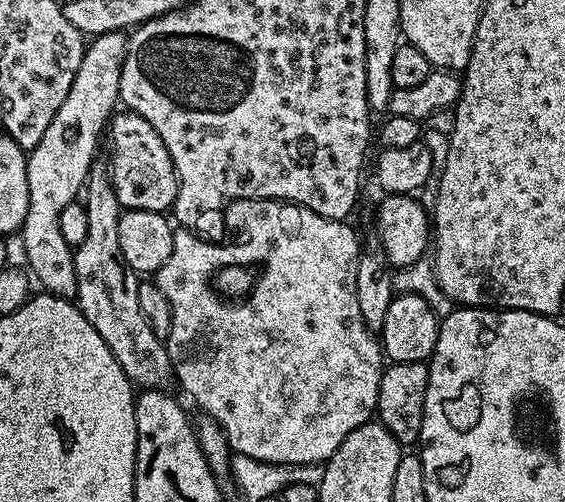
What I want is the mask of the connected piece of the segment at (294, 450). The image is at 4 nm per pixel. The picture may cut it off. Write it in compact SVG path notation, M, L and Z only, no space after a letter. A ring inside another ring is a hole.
M234 200L231 203L236 208L238 214L232 212L232 216L238 216L236 220L246 220L248 210L252 210L252 230L242 230L242 232L250 232L248 234L242 234L240 236L240 244L242 246L230 246L227 242L221 242L221 244L207 244L204 240L199 240L195 235L197 234L192 230L176 230L173 231L172 237L174 238L174 246L170 250L170 258L166 258L166 262L160 267L160 269L154 273L154 282L162 290L162 294L166 294L166 302L170 302L170 310L172 311L172 325L170 326L170 334L166 341L166 347L168 350L168 357L172 363L172 371L174 373L175 383L181 384L186 391L192 395L192 400L201 408L203 415L214 421L217 426L226 434L228 439L228 445L232 447L233 453L238 456L245 456L246 458L258 458L258 462L270 462L271 464L319 464L323 465L328 459L333 456L338 450L338 446L342 446L342 442L346 439L348 435L354 430L358 430L358 426L369 423L373 419L376 403L378 402L378 386L382 382L382 374L384 373L386 367L386 357L382 351L382 345L377 339L377 337L370 331L366 326L366 322L362 318L362 309L358 306L358 290L356 289L356 275L358 274L358 262L360 261L360 253L362 251L362 245L360 245L360 240L356 237L356 232L351 228L351 223L345 222L343 220L331 220L326 218L322 214L314 214L314 210L309 208L304 208L300 204L290 204L283 200ZM256 248L256 252L260 252L260 260L266 260L266 264L248 264L248 286L242 290L242 292L228 292L220 286L220 276L226 272L226 270L232 270L232 264L242 264L242 262L234 262L234 260L252 260L252 250Z

